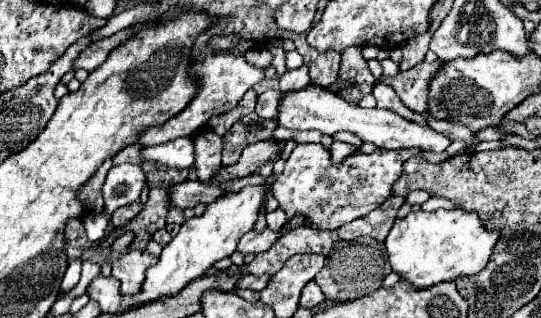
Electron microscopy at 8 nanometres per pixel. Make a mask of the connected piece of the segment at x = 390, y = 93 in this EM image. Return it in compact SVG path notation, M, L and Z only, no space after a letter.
M377 83L375 89L373 89L373 95L375 95L375 99L377 99L377 107L381 107L381 109L391 109L391 111L395 111L397 115L401 115L401 117L405 117L405 119L411 119L411 121L417 121L417 123L427 125L423 115L411 113L407 107L403 107L403 103L397 99L397 93L395 93L389 85Z

